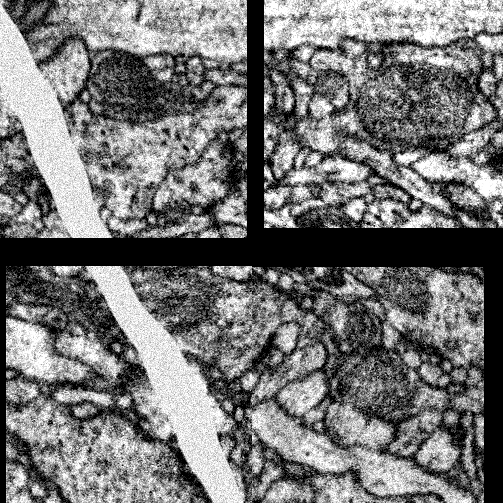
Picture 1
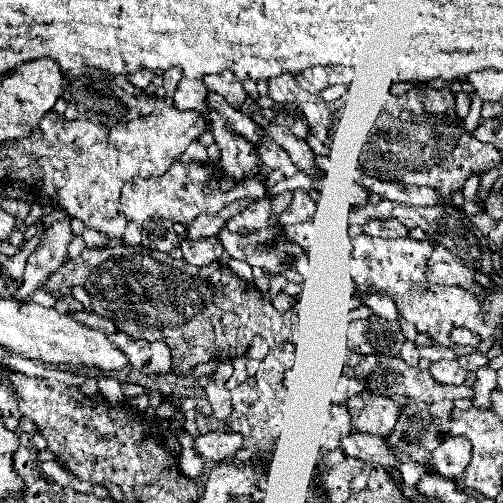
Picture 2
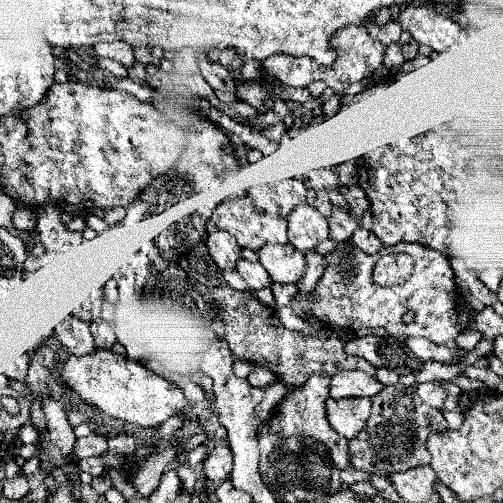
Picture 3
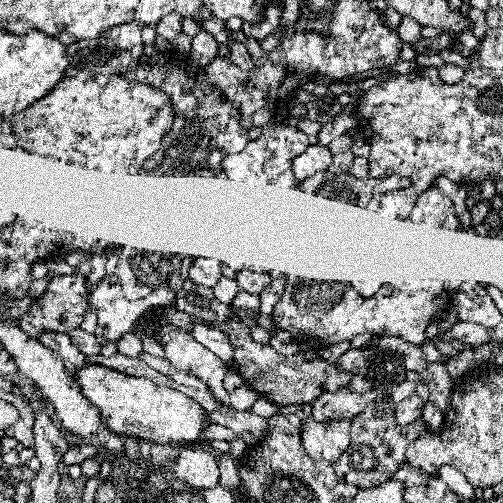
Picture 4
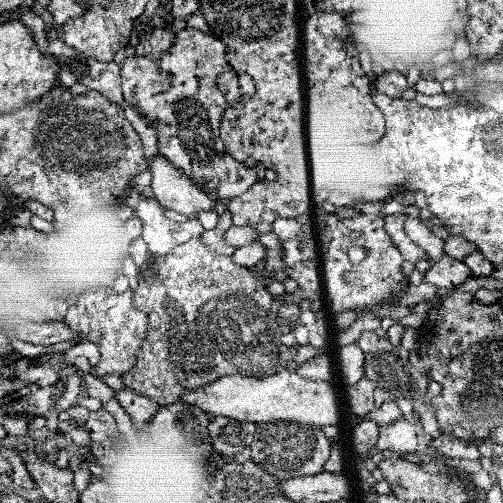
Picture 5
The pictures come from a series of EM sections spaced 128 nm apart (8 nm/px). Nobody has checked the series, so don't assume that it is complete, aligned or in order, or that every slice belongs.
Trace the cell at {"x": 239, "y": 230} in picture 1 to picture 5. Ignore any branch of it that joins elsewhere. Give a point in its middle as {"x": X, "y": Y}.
{"x": 176, "y": 193}

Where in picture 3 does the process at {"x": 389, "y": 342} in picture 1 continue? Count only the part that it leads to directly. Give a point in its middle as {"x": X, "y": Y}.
{"x": 385, "y": 377}

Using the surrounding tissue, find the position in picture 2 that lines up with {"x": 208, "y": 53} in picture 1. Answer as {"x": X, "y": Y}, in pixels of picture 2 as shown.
{"x": 182, "y": 70}

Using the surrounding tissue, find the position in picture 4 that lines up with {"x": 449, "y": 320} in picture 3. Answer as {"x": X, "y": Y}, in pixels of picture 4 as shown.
{"x": 433, "y": 310}

